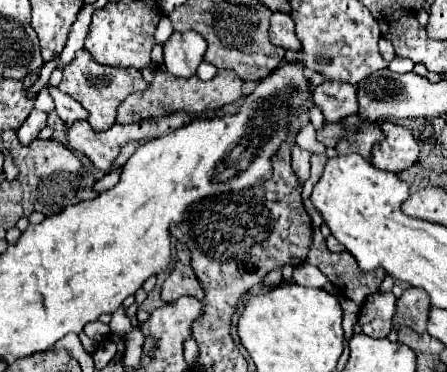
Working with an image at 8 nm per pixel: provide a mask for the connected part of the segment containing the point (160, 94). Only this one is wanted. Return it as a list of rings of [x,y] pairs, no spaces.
[[[158,68],[154,80],[150,82],[150,86],[142,92],[134,92],[130,94],[118,108],[118,116],[116,122],[118,124],[132,124],[132,122],[140,122],[146,118],[158,118],[158,116],[168,116],[172,112],[194,112],[200,114],[204,110],[218,110],[226,104],[236,102],[238,98],[242,98],[242,80],[230,72],[230,70],[222,70],[220,74],[216,74],[212,80],[204,82],[198,76],[192,76],[190,80],[186,78],[176,78],[172,76],[166,68]]]

